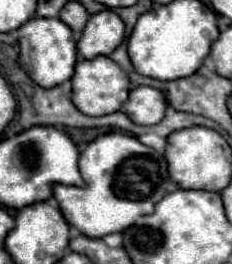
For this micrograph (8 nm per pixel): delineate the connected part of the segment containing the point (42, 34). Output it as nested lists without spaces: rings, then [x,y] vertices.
[[[31,18],[17,30],[21,36],[29,40],[31,46],[31,80],[41,88],[53,88],[63,84],[73,76],[75,60],[77,60],[77,46],[73,38],[73,30],[63,24],[63,20],[47,20],[47,18]]]

